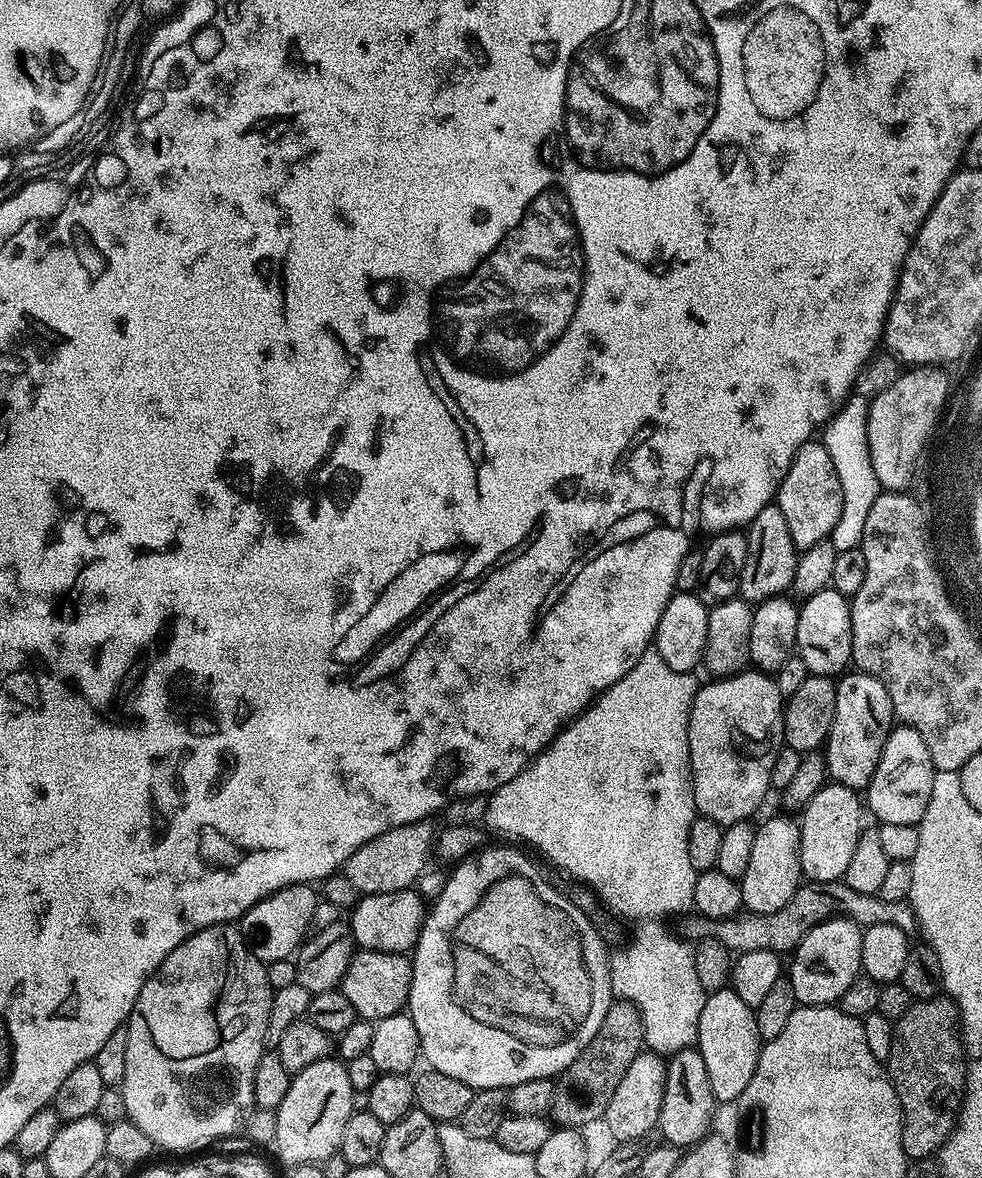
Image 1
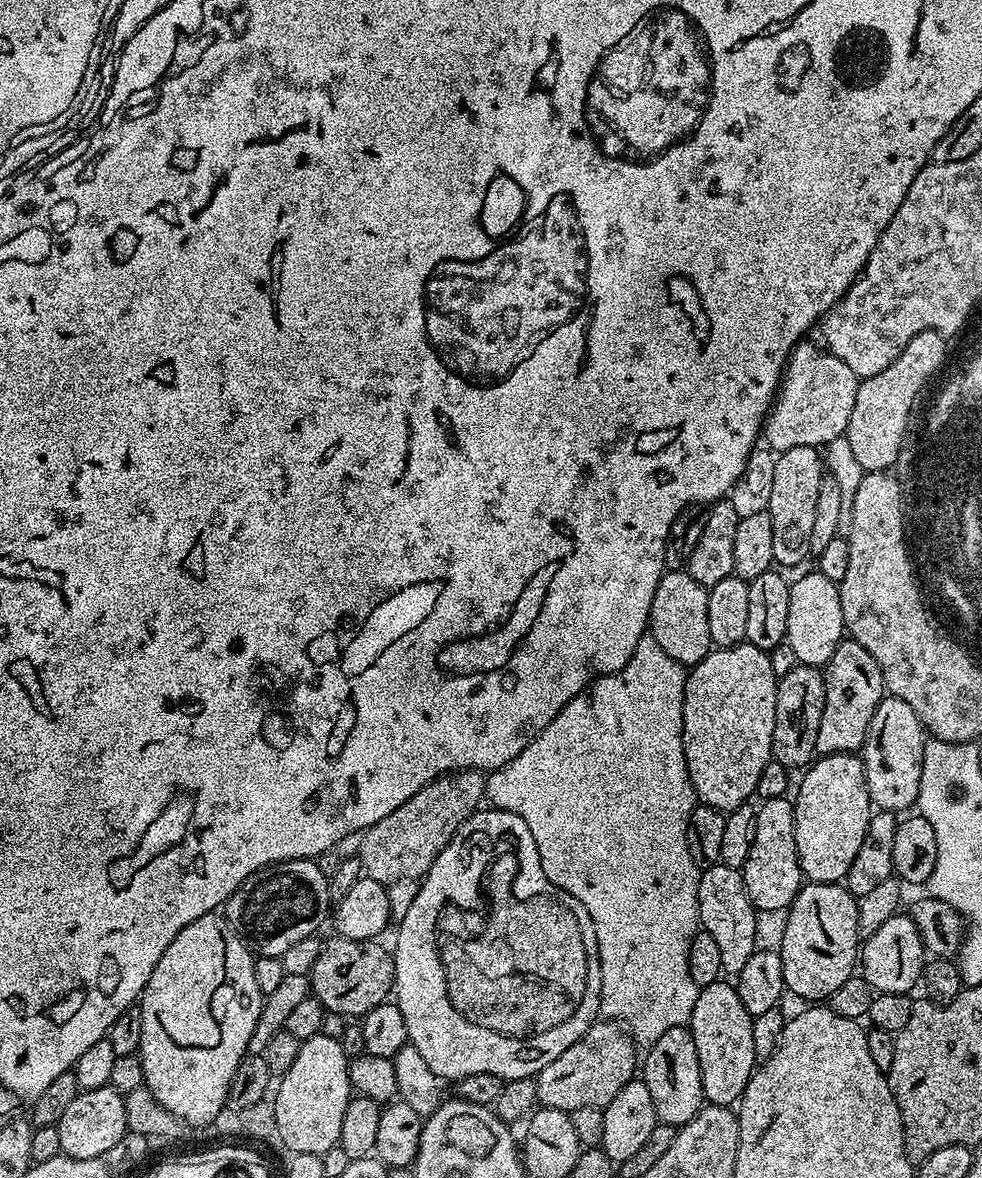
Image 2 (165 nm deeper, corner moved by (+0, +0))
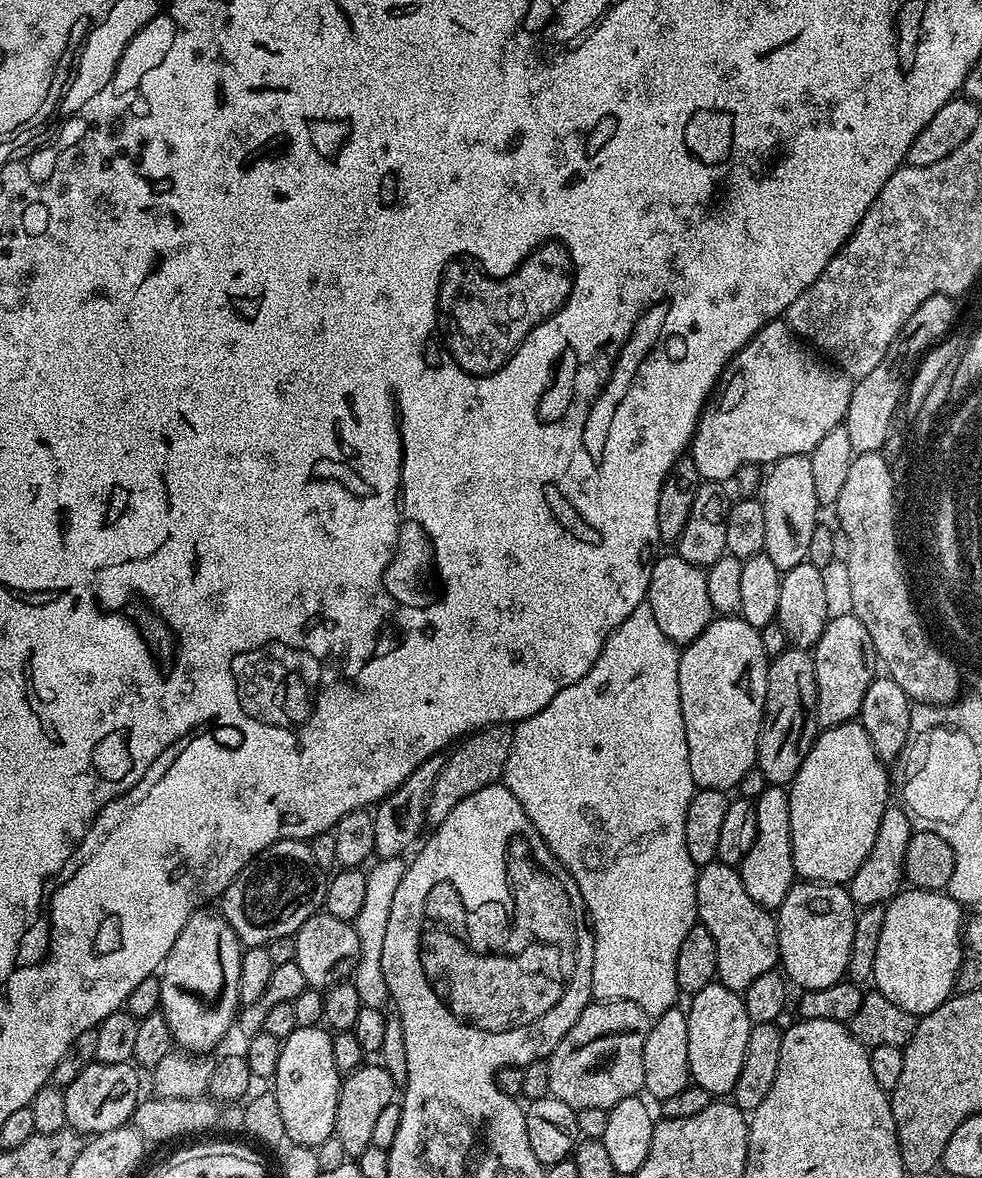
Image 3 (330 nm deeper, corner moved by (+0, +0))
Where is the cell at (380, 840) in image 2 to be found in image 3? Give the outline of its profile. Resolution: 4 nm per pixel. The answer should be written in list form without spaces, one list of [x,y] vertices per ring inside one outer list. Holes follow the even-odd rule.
[[[492,724],[489,728],[481,728],[479,732],[463,737],[447,753],[442,770],[434,782],[434,790],[428,799],[427,823],[432,826],[441,824],[446,814],[450,814],[450,810],[454,810],[458,802],[462,802],[462,798],[470,798],[474,790],[482,790],[497,783],[503,777],[511,745],[512,728],[507,724]]]

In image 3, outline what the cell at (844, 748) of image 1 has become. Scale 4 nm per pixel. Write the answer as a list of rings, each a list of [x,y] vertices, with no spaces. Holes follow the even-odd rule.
[[[851,614],[833,615],[828,625],[822,630],[822,638],[818,638],[816,647],[811,649],[816,671],[816,723],[821,729],[833,728],[836,725],[855,721],[862,710],[862,698],[866,698],[866,690],[870,690],[870,682],[878,675],[878,661],[874,642],[870,642],[870,634],[866,626],[858,622]]]

